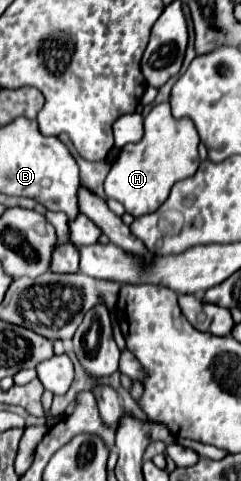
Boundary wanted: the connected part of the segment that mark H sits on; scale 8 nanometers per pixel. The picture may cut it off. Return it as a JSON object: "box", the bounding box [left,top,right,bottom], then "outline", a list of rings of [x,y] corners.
{"box":[105,103,199,217],"outline":[[[159,103],[145,117],[145,133],[137,143],[129,143],[121,149],[117,161],[105,179],[105,195],[123,203],[125,211],[133,217],[141,217],[159,209],[169,197],[175,181],[191,177],[199,167],[199,135],[189,119],[173,119],[169,103]]]}

